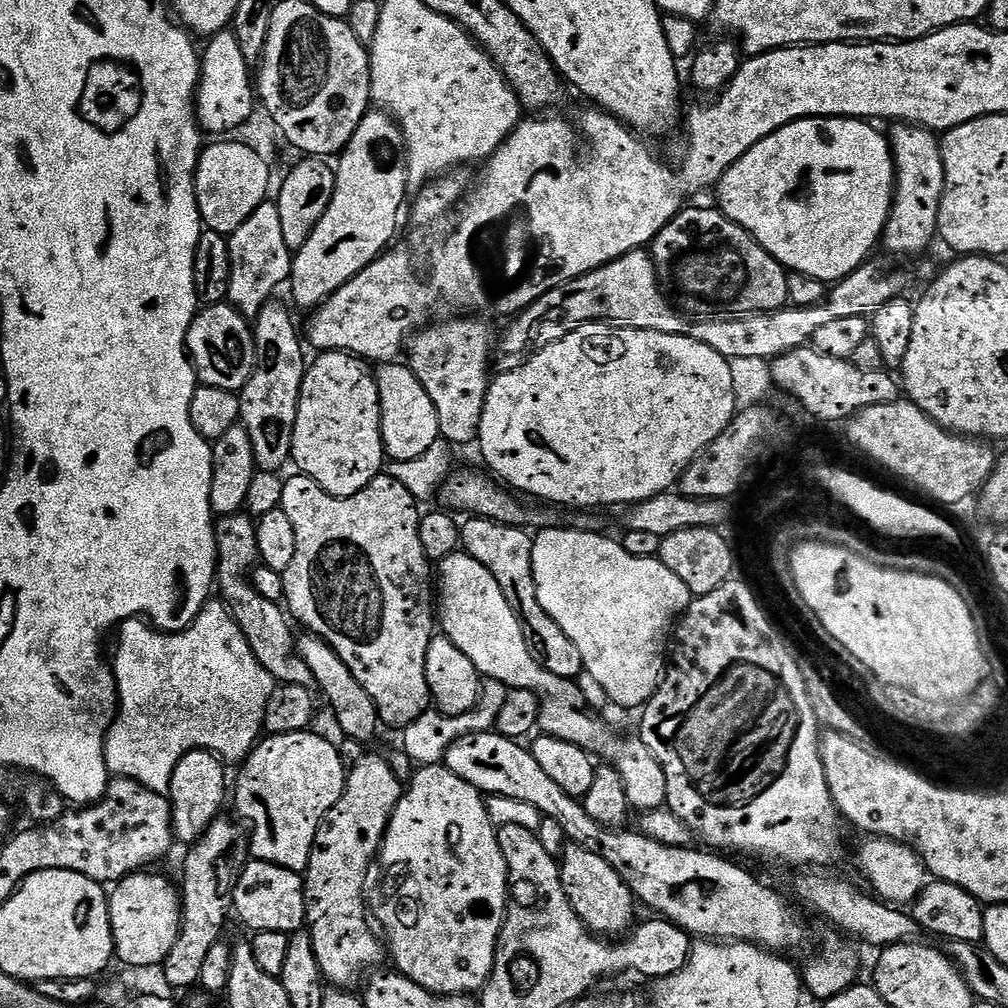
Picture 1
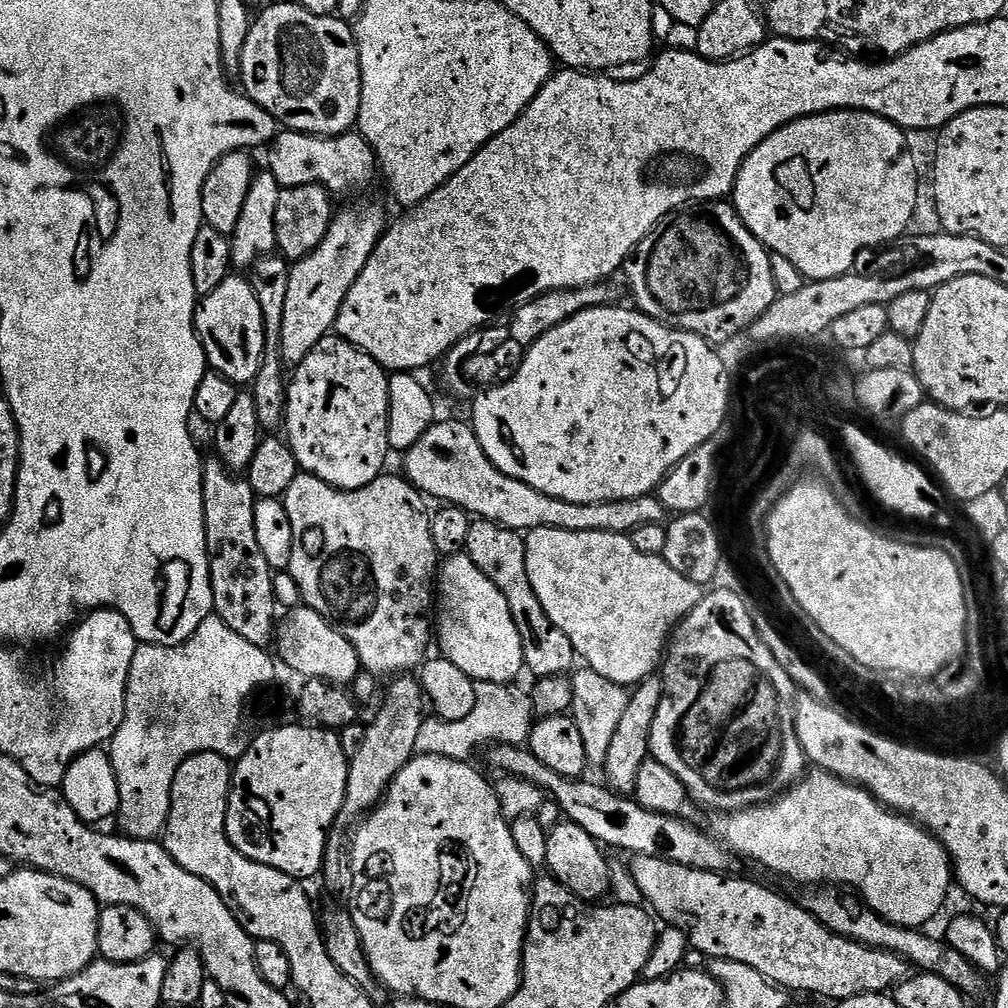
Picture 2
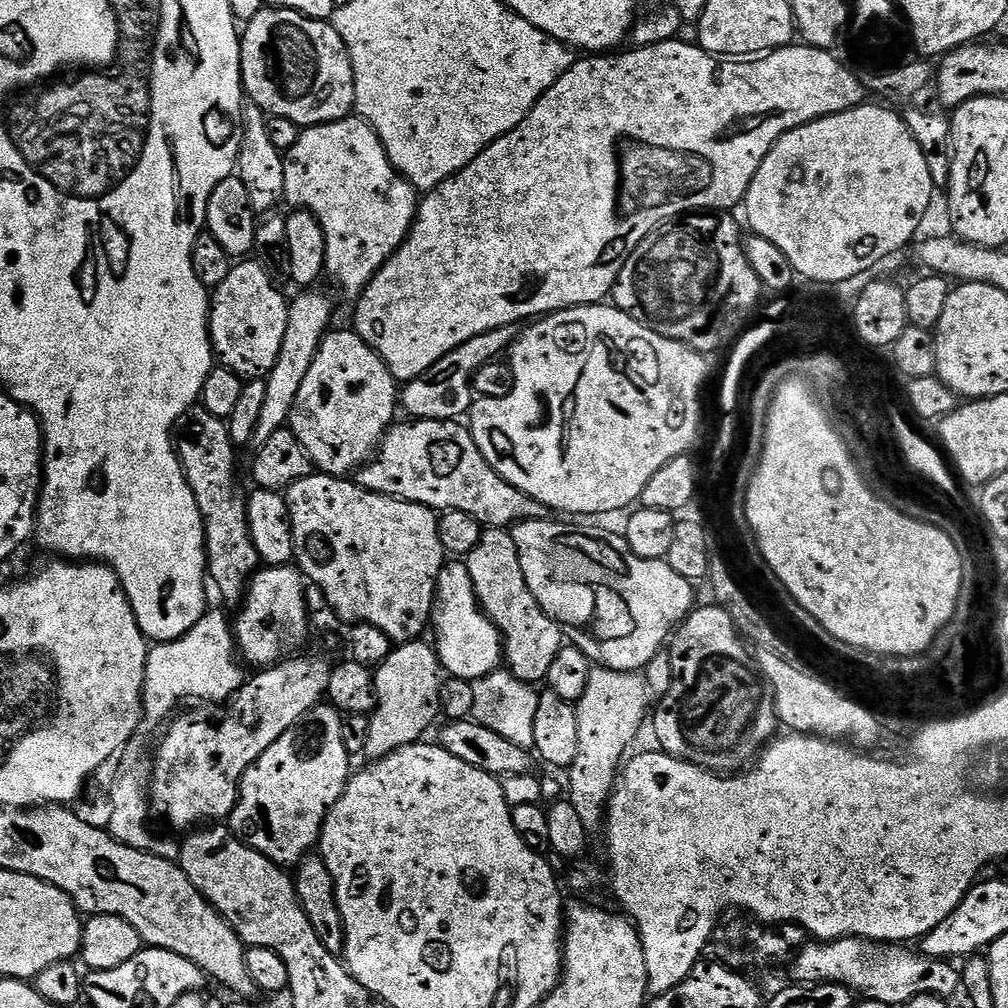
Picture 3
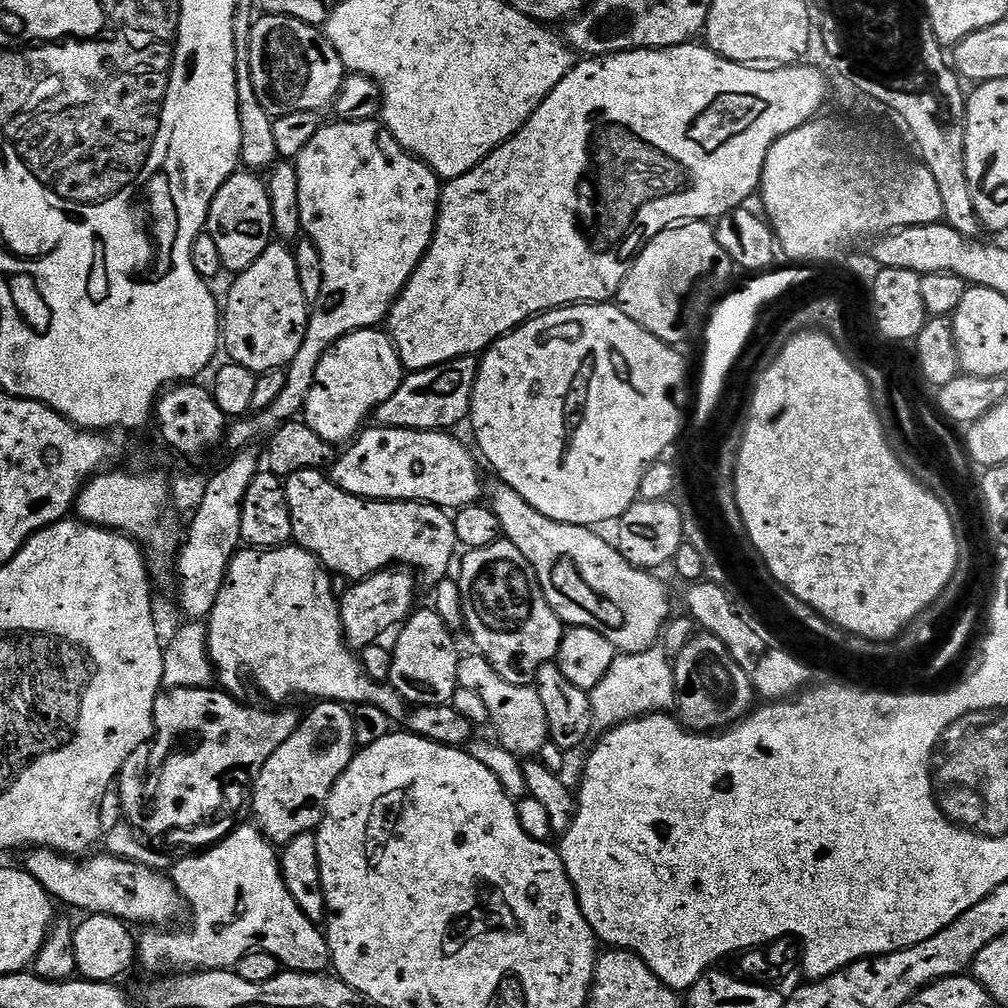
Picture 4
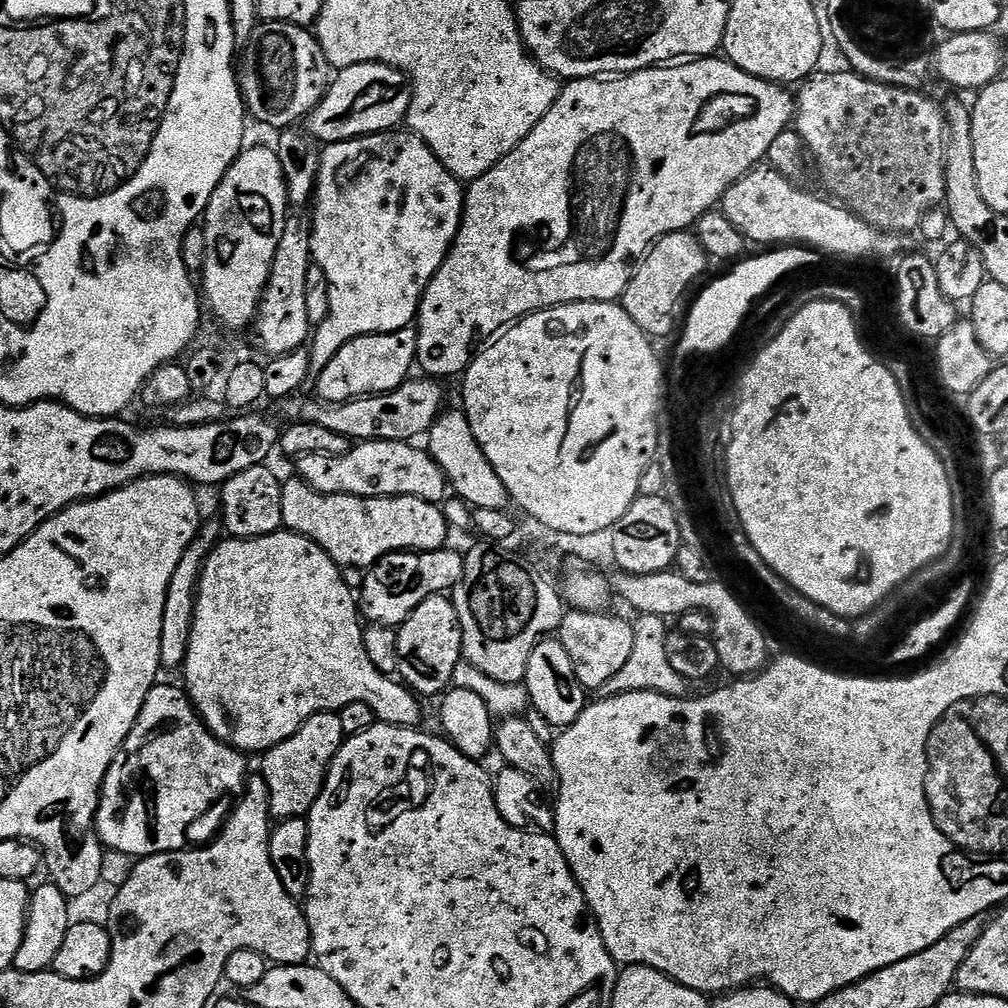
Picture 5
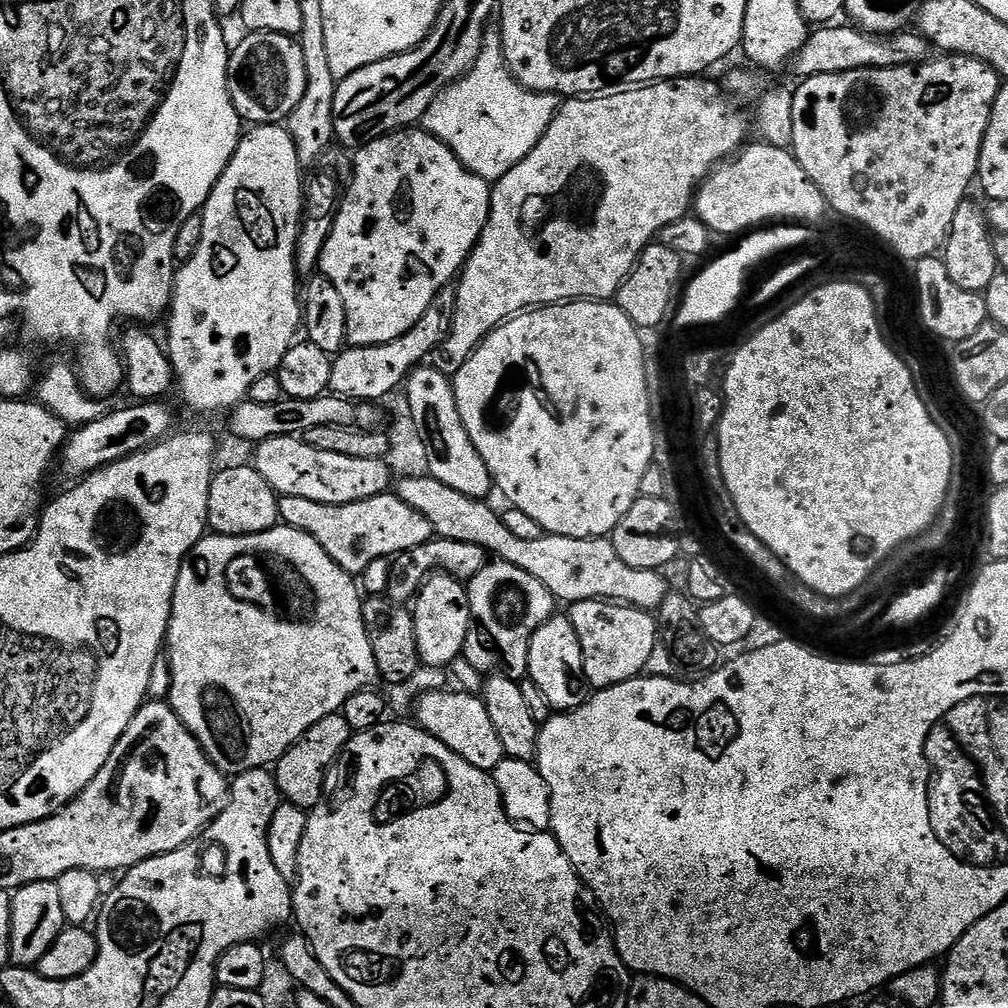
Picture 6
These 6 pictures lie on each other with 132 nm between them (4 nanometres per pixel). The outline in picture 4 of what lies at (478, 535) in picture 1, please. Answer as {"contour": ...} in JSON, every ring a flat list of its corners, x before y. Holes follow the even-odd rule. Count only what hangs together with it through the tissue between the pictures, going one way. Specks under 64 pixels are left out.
{"contour":[[503,538,496,540,490,546,482,546,481,548,474,548,463,553,460,564,460,576,458,575,458,583,460,585,460,601,464,607,464,623,463,627,468,628,468,632,472,635,472,644,477,653,489,660,490,665,506,680,514,686,528,686,535,685,536,675,538,670,542,670,542,666,553,663,555,661,560,643,566,631,566,625,563,620,558,618,558,614,550,606,550,602,546,602,546,598,542,594,539,584,530,575,529,569,526,567,524,555,522,550,518,550,518,546,514,546,510,541]]}

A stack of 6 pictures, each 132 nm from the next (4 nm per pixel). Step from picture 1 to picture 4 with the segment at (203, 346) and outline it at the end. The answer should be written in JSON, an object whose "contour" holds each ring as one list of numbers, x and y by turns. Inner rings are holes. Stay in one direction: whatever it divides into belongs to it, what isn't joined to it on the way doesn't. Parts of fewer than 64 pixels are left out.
{"contour":[[273,242,246,271,239,273,228,288,228,297,222,300,222,348,228,351,227,359,257,374,287,369,306,338,310,301,302,294,298,282,295,251,287,243]]}

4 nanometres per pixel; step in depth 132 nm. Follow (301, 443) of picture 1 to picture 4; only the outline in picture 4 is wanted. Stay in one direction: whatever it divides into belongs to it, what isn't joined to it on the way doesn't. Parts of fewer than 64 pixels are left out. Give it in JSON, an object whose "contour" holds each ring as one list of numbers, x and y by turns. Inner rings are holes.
{"contour":[[374,327,352,332,349,336,341,338,324,355,322,362,318,362,318,370,314,374,314,382,310,386,310,394,304,403,303,423,308,424,310,430,314,430,314,434,318,434,318,438,324,438,326,442,337,446,347,445,369,423,376,407,382,402,386,402,386,398,390,398,390,394,394,394,398,390,405,375,406,369,400,363,396,345,393,344,392,337,388,335,387,331]]}

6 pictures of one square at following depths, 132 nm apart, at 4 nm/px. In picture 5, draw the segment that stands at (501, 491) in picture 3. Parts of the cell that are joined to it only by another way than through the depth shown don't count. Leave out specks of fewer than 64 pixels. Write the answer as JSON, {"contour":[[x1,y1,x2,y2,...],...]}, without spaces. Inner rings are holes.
{"contour":[[366,440,349,447,346,454,310,454,295,461,299,479,327,496,413,496,431,504,445,499,444,471,423,447,402,440]]}

